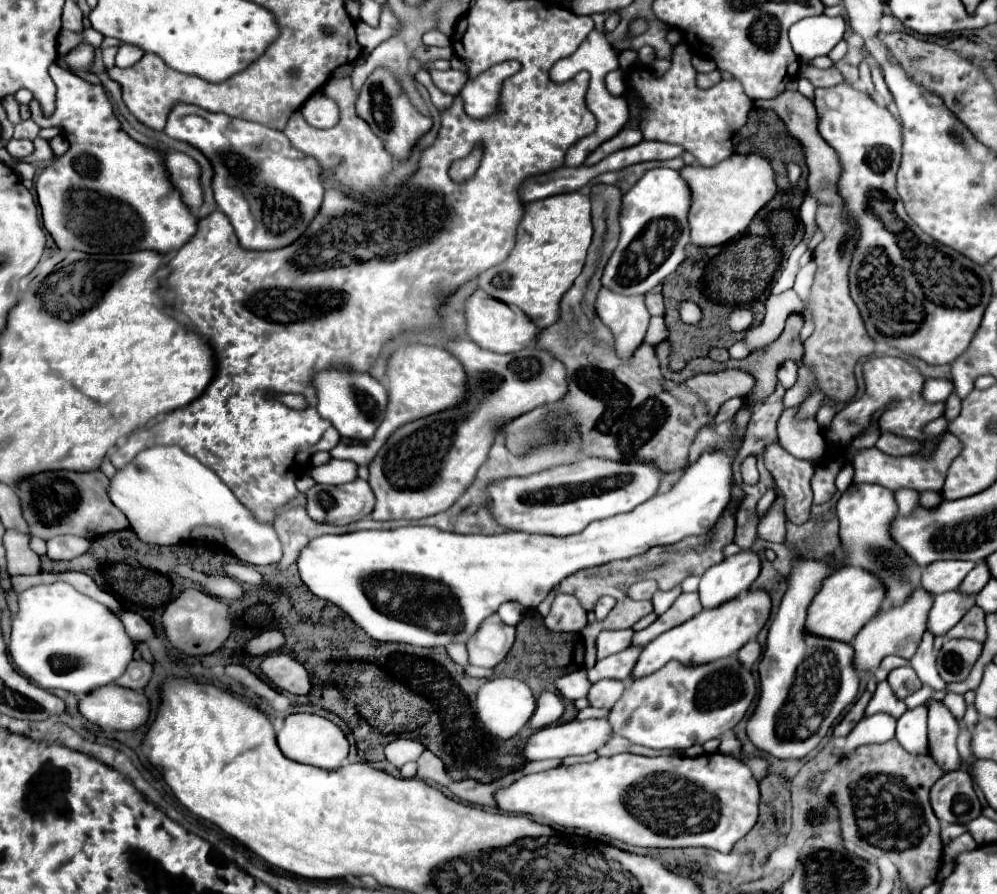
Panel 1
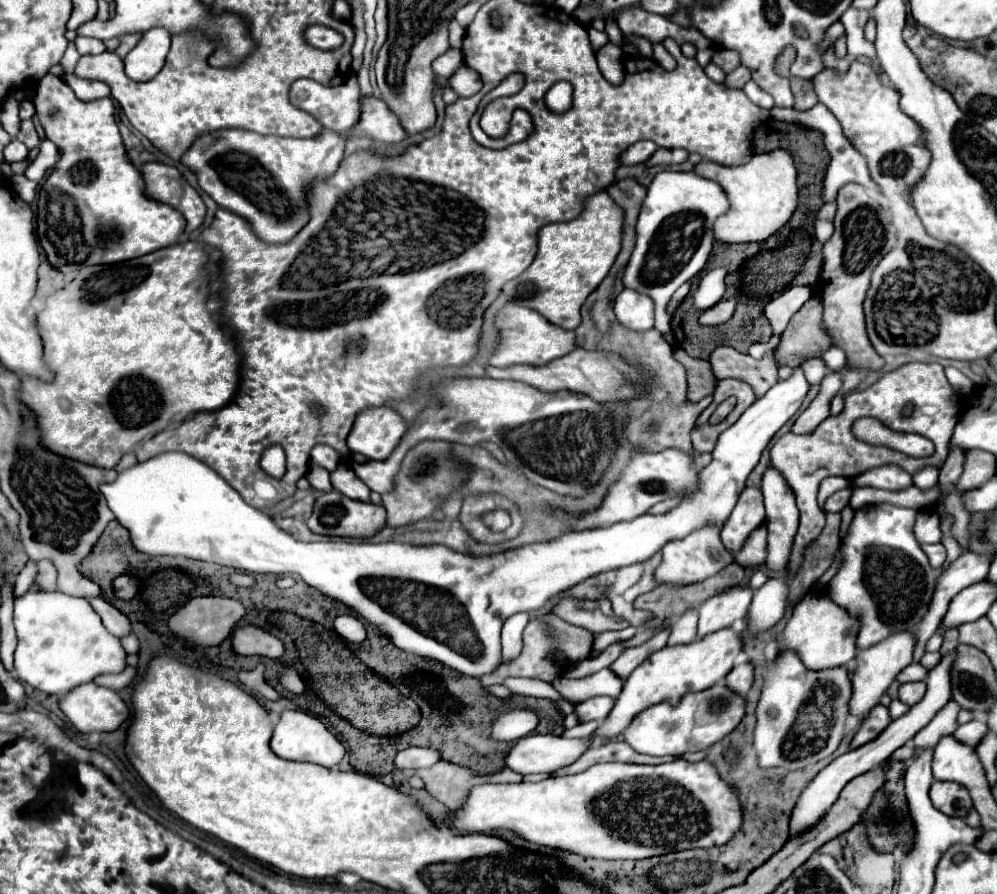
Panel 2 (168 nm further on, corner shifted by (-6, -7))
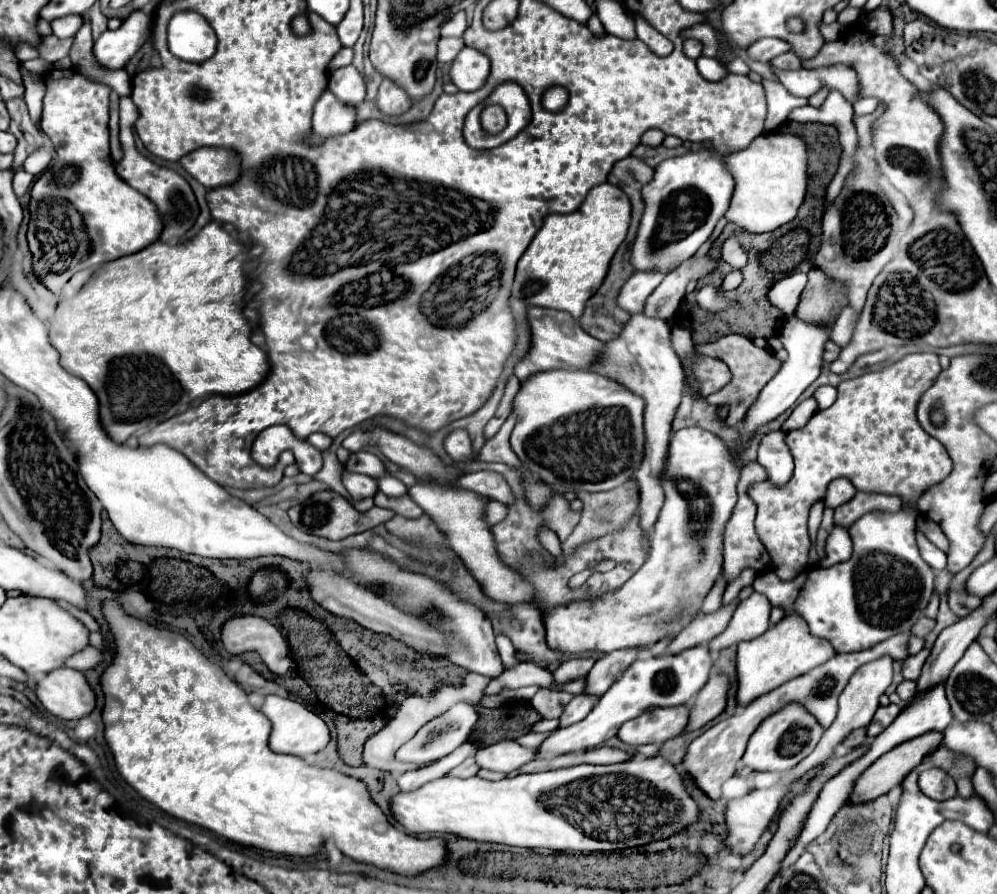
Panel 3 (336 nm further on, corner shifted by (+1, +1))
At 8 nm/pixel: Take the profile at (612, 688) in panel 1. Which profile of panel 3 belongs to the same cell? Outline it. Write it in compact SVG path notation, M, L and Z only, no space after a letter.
M587 693L575 695L575 697L569 701L569 705L565 707L563 715L559 717L559 727L569 727L571 723L581 721L585 715L589 715L589 711L595 707L597 701L599 701L597 695L587 695Z

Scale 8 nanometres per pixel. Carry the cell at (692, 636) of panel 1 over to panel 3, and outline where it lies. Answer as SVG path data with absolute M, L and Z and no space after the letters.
M707 645L691 647L687 651L681 651L679 655L665 653L661 657L647 657L633 661L627 671L611 685L611 689L599 699L599 703L593 707L593 711L579 723L555 731L551 737L547 737L539 749L537 757L555 757L569 751L583 751L593 749L611 737L617 735L619 727L643 711L651 707L675 707L691 703L693 697L703 689L703 685L709 679L709 673L713 669L711 653L707 651Z

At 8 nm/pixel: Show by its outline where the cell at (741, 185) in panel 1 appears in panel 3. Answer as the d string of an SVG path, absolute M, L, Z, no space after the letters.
M779 133L759 135L747 149L723 157L723 163L735 179L731 205L725 213L729 223L749 233L767 233L795 219L807 189L807 147L803 139Z

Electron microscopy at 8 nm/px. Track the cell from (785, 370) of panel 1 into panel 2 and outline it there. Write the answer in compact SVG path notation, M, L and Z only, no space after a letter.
M822 357L808 359L808 361L804 361L802 367L806 367L806 379L810 379L812 385L820 383L824 379L824 375L828 373L828 367L826 367L826 363L824 363Z

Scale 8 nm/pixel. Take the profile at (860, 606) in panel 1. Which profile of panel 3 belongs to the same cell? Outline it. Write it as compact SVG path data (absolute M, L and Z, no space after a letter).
M785 615L777 625L771 625L763 635L759 635L751 641L739 643L737 701L739 701L739 705L747 705L753 699L761 697L763 693L769 693L769 691L777 689L779 685L823 665L831 657L835 657L835 651L827 643L827 639L815 639L815 635L811 635L811 631L807 631L807 623L803 623L803 619L799 619L799 615Z

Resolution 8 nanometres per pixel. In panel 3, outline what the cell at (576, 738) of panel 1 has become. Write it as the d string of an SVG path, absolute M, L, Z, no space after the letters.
M505 739L485 749L479 749L475 753L475 759L481 769L511 773L529 763L531 759L535 759L535 755L537 755L535 747L523 747L515 739Z

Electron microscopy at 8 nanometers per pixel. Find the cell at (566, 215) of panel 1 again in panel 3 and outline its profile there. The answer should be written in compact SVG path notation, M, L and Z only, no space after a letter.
M609 183L593 187L577 211L545 217L543 227L537 231L535 239L517 263L511 295L527 305L567 311L579 319L585 301L595 295L607 275L609 261L627 235L629 221L629 197L619 187Z

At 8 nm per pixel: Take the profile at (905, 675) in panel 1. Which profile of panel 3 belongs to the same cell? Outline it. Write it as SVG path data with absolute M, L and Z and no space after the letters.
M903 681L899 687L897 687L897 695L907 703L909 699L913 699L913 695L917 693L917 683L915 681Z

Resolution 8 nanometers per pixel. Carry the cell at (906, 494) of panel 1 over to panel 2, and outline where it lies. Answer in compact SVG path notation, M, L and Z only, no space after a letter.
M920 511L916 517L914 533L918 543L942 543L942 531L940 531L940 519L932 511Z

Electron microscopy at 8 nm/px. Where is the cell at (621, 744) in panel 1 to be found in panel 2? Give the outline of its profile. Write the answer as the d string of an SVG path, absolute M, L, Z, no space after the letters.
M610 741L600 745L598 749L590 749L582 755L582 759L576 759L572 765L562 767L558 771L554 771L554 777L560 775L570 775L570 773L580 773L596 763L644 763L644 765L658 765L658 763L666 763L668 757L652 757L652 755L640 755L636 753L628 743L620 743L620 741Z

